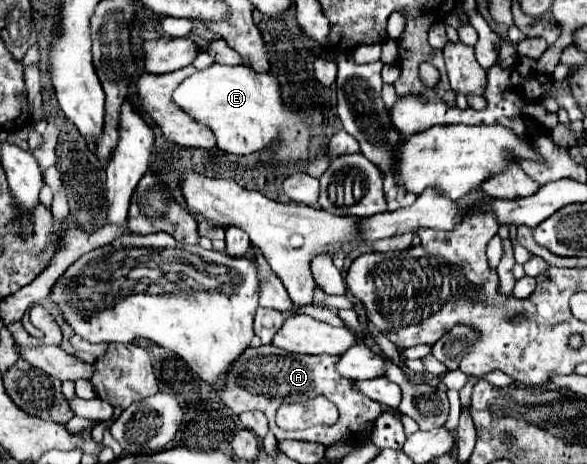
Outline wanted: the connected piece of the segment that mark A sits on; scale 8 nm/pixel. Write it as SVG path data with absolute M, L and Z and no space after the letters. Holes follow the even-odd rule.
M261 345L257 349L249 347L231 367L229 375L223 377L223 385L227 389L221 391L221 401L233 409L233 413L241 415L251 409L259 409L269 419L269 429L277 437L277 441L283 439L301 439L301 441L315 441L325 447L337 443L337 441L357 441L357 433L365 429L367 423L373 423L383 413L383 407L375 403L373 399L365 397L363 393L357 393L353 389L353 381L347 377L341 377L335 371L337 357L335 355L299 355L289 353L285 349L277 349L275 345ZM315 395L325 395L335 407L339 409L339 419L333 427L317 425L305 431L283 431L275 423L275 413L281 403L295 403L295 401L307 401Z

